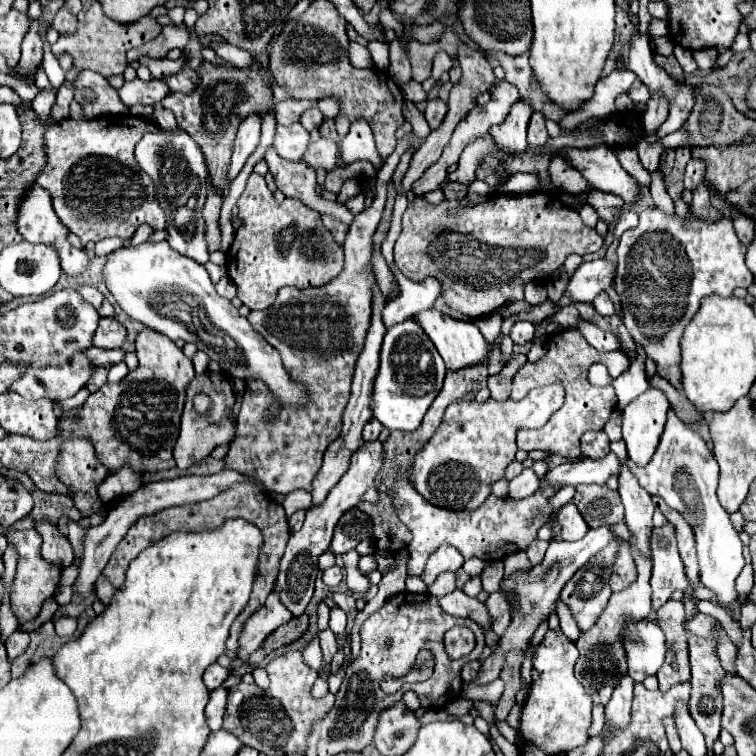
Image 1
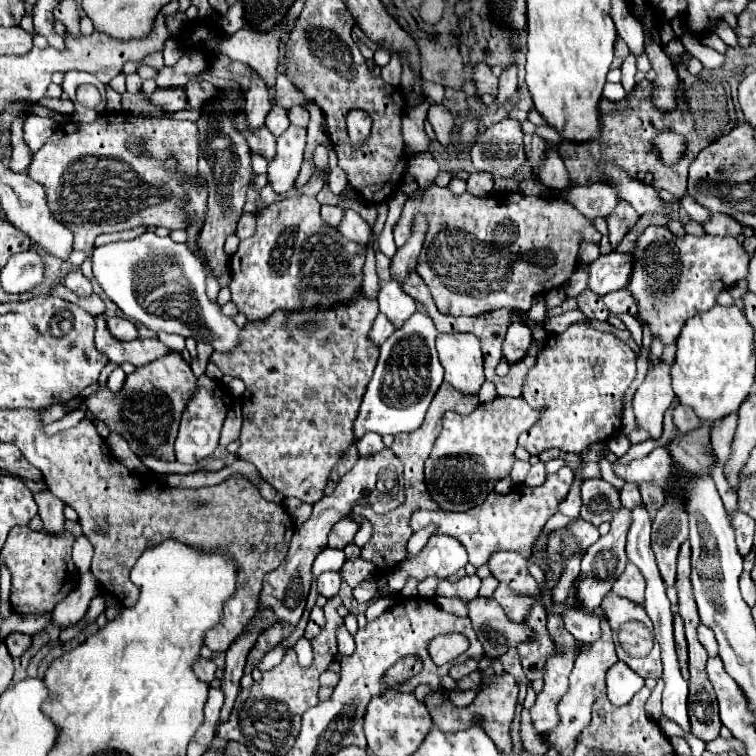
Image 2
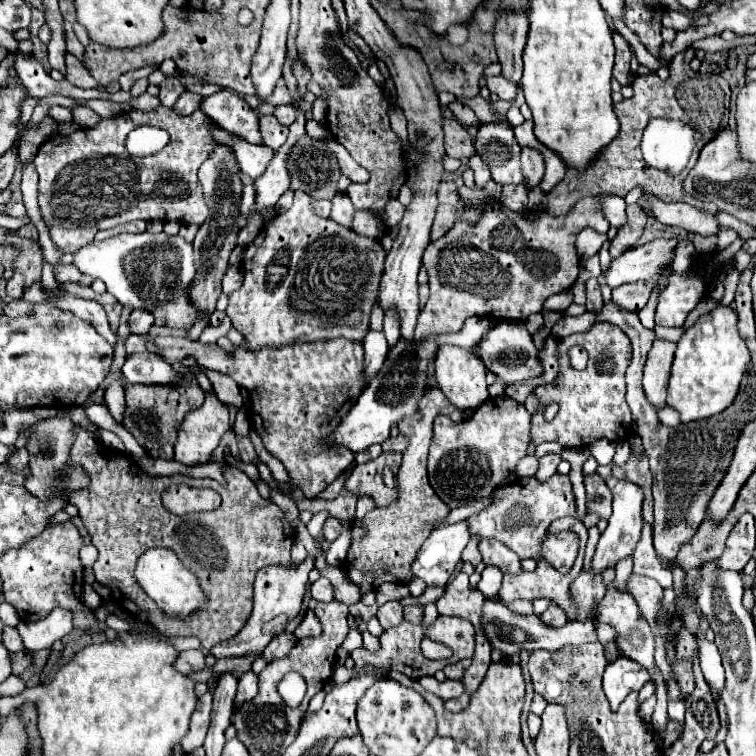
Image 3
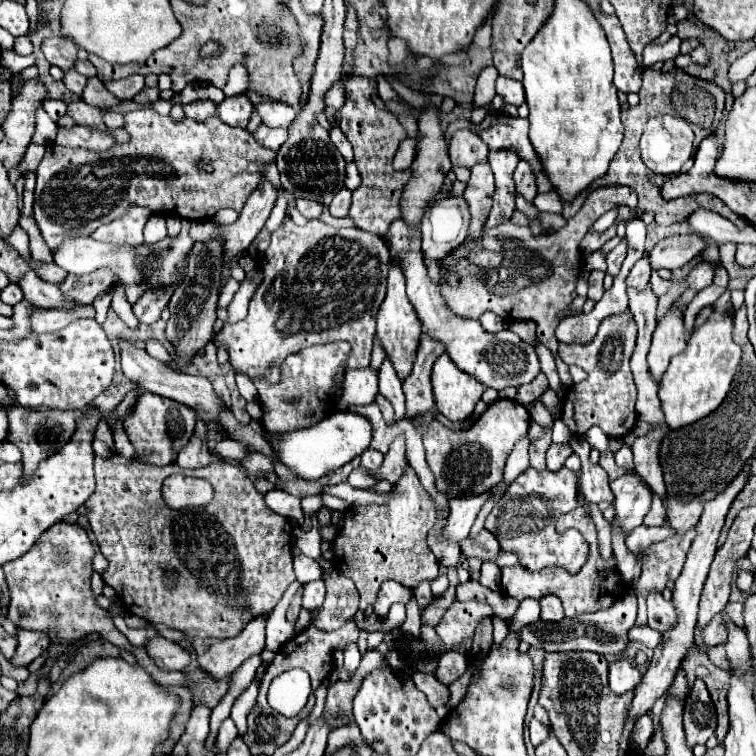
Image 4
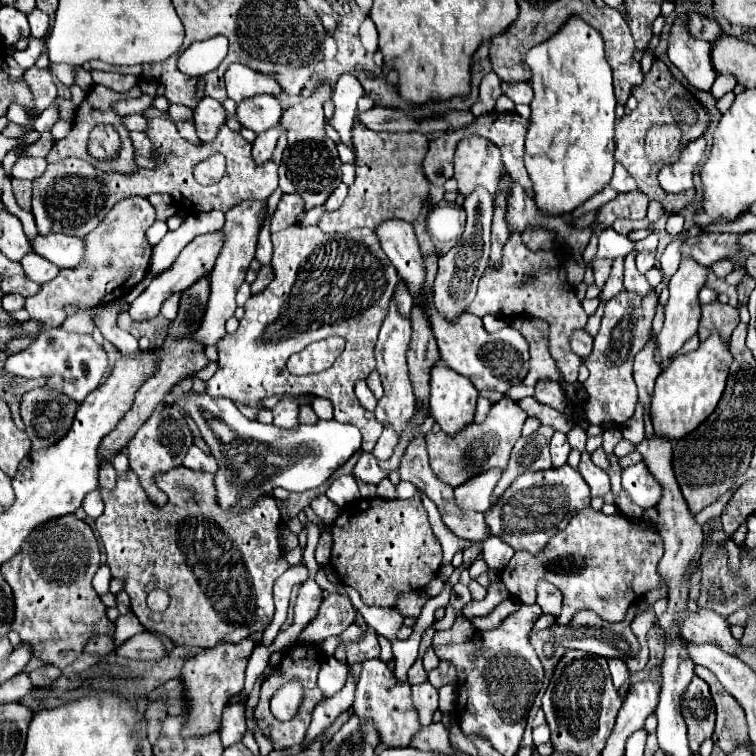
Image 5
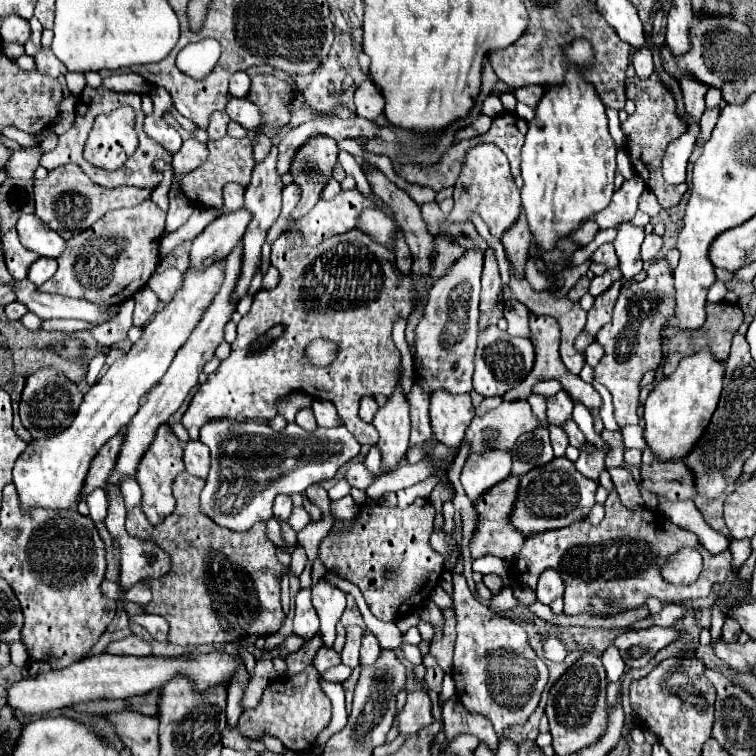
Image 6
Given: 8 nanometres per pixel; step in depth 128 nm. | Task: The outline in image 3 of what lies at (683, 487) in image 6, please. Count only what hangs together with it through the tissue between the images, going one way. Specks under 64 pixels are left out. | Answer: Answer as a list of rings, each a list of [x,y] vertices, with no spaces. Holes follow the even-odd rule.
[[[606,478],[606,484],[610,488],[610,492],[614,494],[614,500],[612,500],[612,516],[608,520],[608,528],[600,534],[600,540],[598,540],[598,548],[596,548],[596,554],[594,554],[594,572],[602,574],[602,570],[610,564],[616,564],[618,560],[630,556],[640,540],[640,532],[642,532],[642,500],[644,500],[644,494],[642,494],[642,488],[634,482],[628,482],[628,480],[618,480],[618,478]]]

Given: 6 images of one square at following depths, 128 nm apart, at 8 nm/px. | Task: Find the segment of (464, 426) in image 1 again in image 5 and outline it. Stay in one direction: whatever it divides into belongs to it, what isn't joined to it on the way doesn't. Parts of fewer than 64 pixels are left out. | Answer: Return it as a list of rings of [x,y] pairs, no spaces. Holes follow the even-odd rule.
[[[504,396],[500,402],[492,404],[486,420],[482,424],[474,422],[474,424],[466,426],[464,432],[460,432],[456,438],[444,436],[442,432],[428,434],[426,448],[430,454],[432,470],[436,472],[436,476],[440,476],[440,480],[450,484],[452,488],[456,488],[458,484],[464,484],[464,480],[468,480],[488,468],[504,470],[508,464],[510,452],[512,452],[512,446],[516,444],[516,440],[522,434],[522,426],[526,422],[526,418],[528,418],[528,414],[520,408],[520,404]]]

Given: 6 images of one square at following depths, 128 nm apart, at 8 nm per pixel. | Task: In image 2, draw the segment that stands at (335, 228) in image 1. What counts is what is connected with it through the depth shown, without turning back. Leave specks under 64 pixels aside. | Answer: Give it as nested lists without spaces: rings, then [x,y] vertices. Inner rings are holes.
[[[322,206],[322,218],[324,218],[326,224],[336,228],[340,224],[340,216],[342,216],[342,208],[338,208],[338,206]]]

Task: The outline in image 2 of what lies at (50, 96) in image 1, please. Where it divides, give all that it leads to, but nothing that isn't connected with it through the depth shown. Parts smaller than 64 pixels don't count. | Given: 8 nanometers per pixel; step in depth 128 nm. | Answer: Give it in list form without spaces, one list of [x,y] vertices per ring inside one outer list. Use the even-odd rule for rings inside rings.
[[[28,116],[24,122],[24,142],[30,148],[30,152],[32,154],[38,152],[54,130],[56,130],[56,122],[52,118]]]

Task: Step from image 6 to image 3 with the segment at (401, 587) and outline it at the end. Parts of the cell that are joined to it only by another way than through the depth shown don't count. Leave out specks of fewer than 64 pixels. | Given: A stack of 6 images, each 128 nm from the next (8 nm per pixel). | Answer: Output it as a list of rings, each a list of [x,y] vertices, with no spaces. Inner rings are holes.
[[[432,388],[420,400],[418,412],[412,416],[404,416],[398,422],[400,434],[404,434],[410,442],[406,452],[402,454],[402,464],[398,470],[398,486],[396,486],[398,500],[394,500],[386,508],[378,508],[374,514],[368,512],[362,518],[366,536],[348,548],[348,556],[344,560],[348,578],[358,584],[362,594],[378,590],[378,586],[384,582],[402,582],[402,584],[412,582],[416,578],[412,574],[412,562],[416,558],[418,548],[430,536],[426,528],[444,520],[450,512],[450,508],[432,490],[426,476],[426,458],[428,458],[428,446],[432,440],[432,420],[438,414],[444,414],[458,422],[462,420],[462,410],[452,408],[452,404],[448,404],[448,398],[440,392],[440,388]]]

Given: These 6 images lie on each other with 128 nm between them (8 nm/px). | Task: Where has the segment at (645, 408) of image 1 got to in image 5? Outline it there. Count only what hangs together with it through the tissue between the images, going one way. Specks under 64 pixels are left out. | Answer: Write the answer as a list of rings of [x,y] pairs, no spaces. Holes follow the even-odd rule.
[[[684,258],[680,262],[678,272],[672,276],[672,280],[670,280],[670,300],[668,300],[668,306],[666,306],[666,320],[664,320],[664,328],[660,332],[662,360],[666,360],[674,352],[678,352],[682,348],[682,344],[698,332],[698,324],[700,324],[698,292],[702,290],[704,282],[706,282],[706,276],[708,276],[708,268],[702,266],[702,264],[696,264],[696,260],[692,260],[692,258]]]

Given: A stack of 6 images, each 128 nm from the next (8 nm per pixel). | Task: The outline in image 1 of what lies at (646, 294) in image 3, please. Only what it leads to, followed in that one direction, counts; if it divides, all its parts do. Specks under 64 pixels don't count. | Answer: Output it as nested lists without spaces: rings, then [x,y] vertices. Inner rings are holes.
[[[602,292],[592,304],[594,304],[594,308],[596,308],[602,316],[610,316],[610,314],[614,314],[614,304],[612,304],[612,300],[610,300],[610,296],[608,296],[606,292]]]

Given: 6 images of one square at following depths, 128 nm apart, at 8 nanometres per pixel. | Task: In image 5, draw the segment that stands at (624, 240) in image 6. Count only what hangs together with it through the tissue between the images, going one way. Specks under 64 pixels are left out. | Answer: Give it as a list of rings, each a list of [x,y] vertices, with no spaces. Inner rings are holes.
[[[630,252],[624,258],[624,288],[630,292],[640,292],[640,294],[648,294],[652,290],[648,280],[636,268],[636,252]]]

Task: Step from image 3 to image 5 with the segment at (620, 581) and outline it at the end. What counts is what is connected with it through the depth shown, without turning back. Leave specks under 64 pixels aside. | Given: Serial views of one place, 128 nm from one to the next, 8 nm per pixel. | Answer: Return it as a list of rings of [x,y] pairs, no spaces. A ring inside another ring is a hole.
[[[729,490],[728,492],[726,492],[726,494],[724,494],[724,496],[718,498],[715,504],[712,504],[703,509],[699,514],[694,517],[696,522],[698,522],[698,524],[700,525],[703,525],[708,520],[719,517],[722,514],[724,508],[726,507],[726,504],[732,497],[732,494],[733,491]]]

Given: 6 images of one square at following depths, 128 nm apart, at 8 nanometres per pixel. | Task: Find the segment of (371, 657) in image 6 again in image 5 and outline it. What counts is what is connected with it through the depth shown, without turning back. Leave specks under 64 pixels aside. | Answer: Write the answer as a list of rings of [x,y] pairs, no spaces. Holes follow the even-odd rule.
[[[380,658],[362,662],[362,672],[358,678],[356,698],[352,708],[358,716],[370,718],[376,724],[382,742],[392,748],[408,746],[412,736],[420,730],[420,722],[416,722],[416,708],[412,708],[410,684],[402,684],[400,680],[396,680],[396,676],[388,670],[388,666]]]

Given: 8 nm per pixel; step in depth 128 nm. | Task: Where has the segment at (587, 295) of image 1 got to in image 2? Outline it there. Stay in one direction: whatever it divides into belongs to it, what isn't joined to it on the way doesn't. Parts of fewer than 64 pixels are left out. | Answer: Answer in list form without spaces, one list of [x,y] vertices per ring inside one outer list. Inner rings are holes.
[[[610,252],[606,256],[600,256],[590,264],[588,288],[600,296],[624,288],[632,276],[632,264],[632,254]]]

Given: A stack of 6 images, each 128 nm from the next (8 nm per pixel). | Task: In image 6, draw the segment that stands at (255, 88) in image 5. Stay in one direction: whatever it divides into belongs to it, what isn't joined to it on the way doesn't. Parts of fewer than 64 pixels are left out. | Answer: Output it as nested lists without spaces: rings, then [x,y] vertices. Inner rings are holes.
[[[236,72],[230,80],[230,96],[246,96],[250,88],[250,78],[246,72]]]

